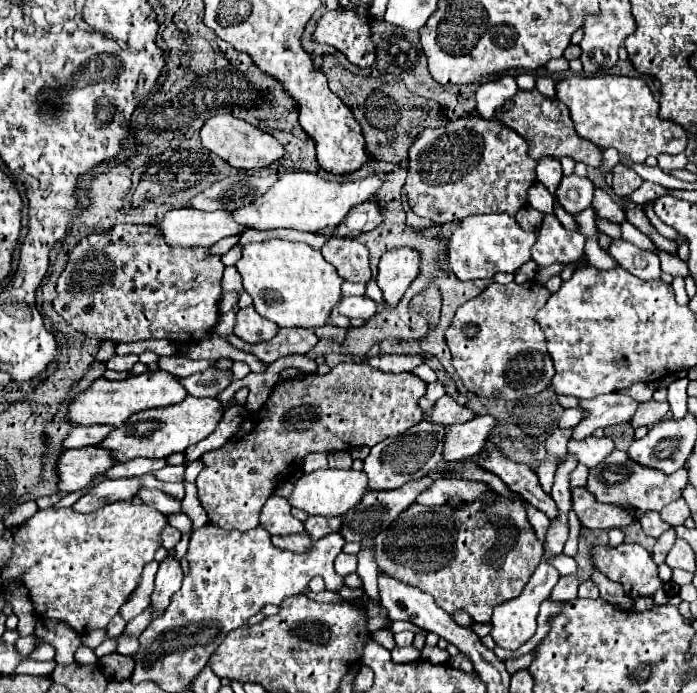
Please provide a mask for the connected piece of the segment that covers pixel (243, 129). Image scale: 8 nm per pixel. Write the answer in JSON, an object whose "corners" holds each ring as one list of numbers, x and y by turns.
{"corners":[[230,114,210,118,204,124,200,136,202,136,202,146,206,150,218,154,222,160,226,160,236,170,260,170,260,168,268,168,270,164,274,164,274,162,278,162,278,160,282,160,286,156,284,146,274,136,270,136,268,132,262,132,256,126,248,124,246,120,234,118]]}

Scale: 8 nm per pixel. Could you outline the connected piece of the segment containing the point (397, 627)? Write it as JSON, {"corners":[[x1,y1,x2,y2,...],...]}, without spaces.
{"corners":[[394,621,392,623,391,626,391,631,393,634,396,634,398,632,402,632,402,631,411,631,414,634,418,634,418,633,425,633,426,635,429,633,428,631,412,624,411,622,406,622,406,621]]}

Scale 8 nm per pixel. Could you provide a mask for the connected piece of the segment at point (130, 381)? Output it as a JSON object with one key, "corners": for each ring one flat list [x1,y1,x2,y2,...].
{"corners":[[164,370,146,372,146,374,132,376,126,380,118,380,118,382,96,378,86,392,80,392,70,400,66,420,74,426,94,426,94,424,120,426,120,424,124,424,124,420,128,416,132,416,140,410,172,406,172,404,184,400,184,396,186,396,186,390,182,388,182,384,170,372,164,372]]}

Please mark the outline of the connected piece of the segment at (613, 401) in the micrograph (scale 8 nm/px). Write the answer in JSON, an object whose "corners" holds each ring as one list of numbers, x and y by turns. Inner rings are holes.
{"corners":[[604,394,604,396,596,396,592,400,580,400,580,406,584,410,588,410,590,416,574,428,572,440,584,440,596,428,630,422,638,404,640,404,638,400,624,396,624,394]]}

